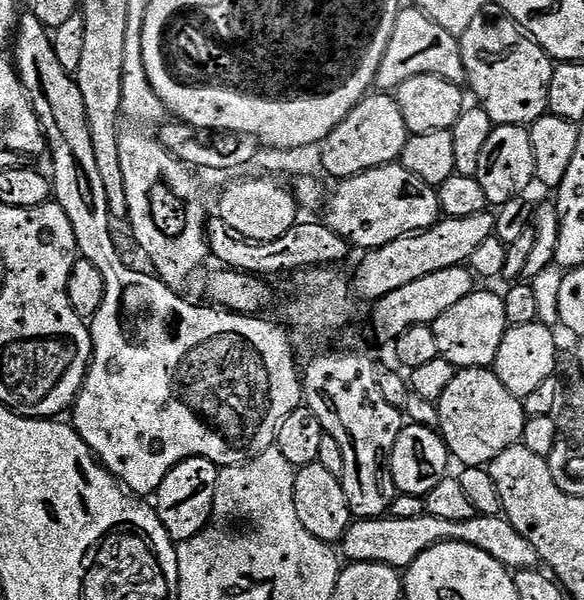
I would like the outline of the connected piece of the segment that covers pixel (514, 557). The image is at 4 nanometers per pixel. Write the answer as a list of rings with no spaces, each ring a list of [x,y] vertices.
[[[426,514],[420,516],[395,516],[386,518],[359,518],[347,528],[341,547],[342,555],[351,562],[377,562],[388,564],[390,568],[405,570],[425,550],[434,544],[443,544],[447,540],[461,542],[469,546],[477,546],[477,550],[485,550],[497,562],[501,562],[508,570],[533,568],[540,563],[539,555],[529,546],[521,534],[503,516],[480,516],[476,514],[469,522],[445,522],[442,518],[433,518]]]

